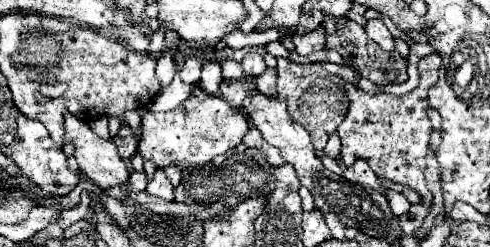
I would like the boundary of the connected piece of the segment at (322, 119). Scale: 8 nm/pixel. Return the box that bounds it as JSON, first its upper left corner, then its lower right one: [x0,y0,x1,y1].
[277,58,349,138]

